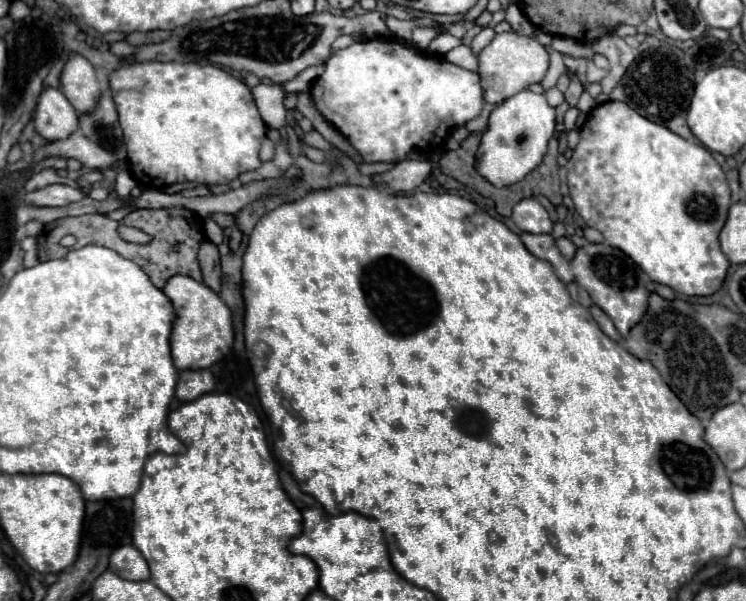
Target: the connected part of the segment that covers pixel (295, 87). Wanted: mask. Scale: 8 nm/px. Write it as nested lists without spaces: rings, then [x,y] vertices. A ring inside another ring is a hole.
[[[325,63],[309,67],[299,73],[295,79],[282,84],[282,87],[287,93],[307,91],[311,87],[311,83],[313,83],[324,70]]]

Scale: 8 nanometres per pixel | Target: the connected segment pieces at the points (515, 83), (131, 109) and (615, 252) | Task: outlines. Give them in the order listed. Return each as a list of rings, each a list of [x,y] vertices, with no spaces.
[[[517,31],[499,33],[479,53],[479,77],[481,77],[481,87],[483,87],[483,99],[487,103],[497,105],[503,99],[523,91],[531,83],[541,83],[547,69],[549,69],[549,53],[541,43],[537,43],[537,39],[517,33]]]
[[[135,62],[111,73],[109,85],[119,111],[119,123],[125,137],[129,171],[137,183],[147,185],[159,179],[161,185],[193,181],[199,185],[227,185],[245,171],[261,165],[259,149],[267,133],[251,89],[216,65],[190,62]]]
[[[587,243],[579,247],[575,257],[571,259],[571,271],[575,275],[577,285],[581,285],[595,305],[599,305],[615,323],[621,335],[627,335],[633,325],[639,323],[647,309],[647,295],[645,283],[649,281],[647,275],[621,251],[611,245]]]

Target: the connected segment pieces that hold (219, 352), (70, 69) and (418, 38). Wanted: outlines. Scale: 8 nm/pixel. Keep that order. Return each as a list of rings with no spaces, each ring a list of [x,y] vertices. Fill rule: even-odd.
[[[175,275],[163,287],[163,293],[171,299],[175,309],[175,321],[171,329],[171,357],[179,371],[183,369],[207,369],[231,353],[233,325],[231,311],[221,297],[205,283],[199,283],[185,275]]]
[[[69,53],[61,71],[61,91],[77,113],[91,111],[101,95],[93,65],[79,53]]]
[[[437,25],[437,27],[415,27],[413,29],[413,45],[417,49],[425,51],[429,47],[429,43],[441,33],[445,33],[445,29],[441,25]]]

